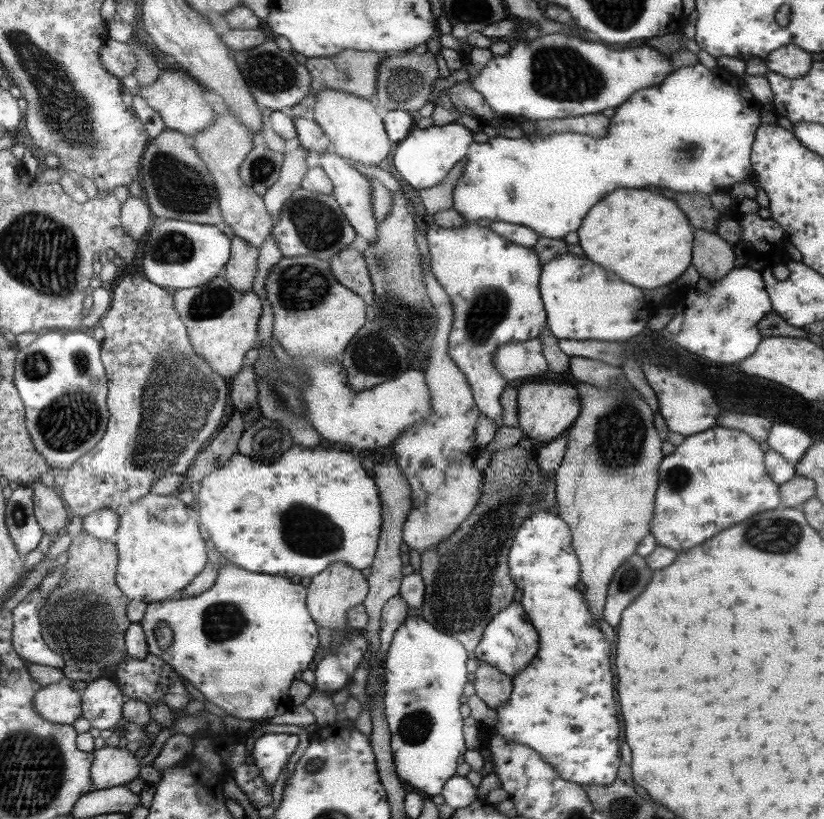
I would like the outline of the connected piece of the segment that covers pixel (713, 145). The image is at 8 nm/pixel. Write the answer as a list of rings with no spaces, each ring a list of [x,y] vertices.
[[[691,64],[676,67],[674,72],[670,73],[662,83],[635,92],[633,96],[626,101],[626,104],[617,107],[615,114],[609,118],[609,132],[605,138],[592,137],[588,138],[590,142],[586,142],[586,135],[584,134],[564,132],[560,134],[550,134],[550,136],[536,136],[536,138],[528,138],[528,136],[525,136],[516,139],[505,137],[486,139],[478,137],[466,128],[466,126],[457,122],[442,126],[433,125],[424,130],[416,126],[411,130],[409,137],[398,143],[398,148],[395,150],[394,168],[396,168],[396,170],[400,172],[400,176],[417,191],[432,188],[440,184],[450,171],[458,169],[458,182],[456,182],[454,192],[452,192],[452,199],[454,199],[452,208],[458,211],[467,221],[477,222],[478,220],[491,220],[492,222],[500,221],[518,224],[520,226],[526,226],[526,228],[532,228],[532,230],[537,232],[539,237],[560,240],[564,239],[570,232],[577,232],[577,230],[581,228],[585,217],[588,216],[588,210],[592,209],[592,206],[594,206],[596,202],[600,202],[606,194],[610,194],[612,190],[616,190],[616,188],[620,188],[620,186],[622,186],[622,188],[646,188],[646,186],[652,184],[652,186],[670,188],[670,190],[676,190],[676,192],[712,195],[718,192],[730,192],[732,186],[737,182],[745,183],[750,181],[751,176],[753,176],[753,142],[757,139],[758,126],[760,126],[760,110],[762,110],[760,100],[754,100],[752,92],[748,92],[748,88],[744,86],[744,81],[740,82],[740,80],[734,78],[734,76],[724,78],[720,72],[708,70],[708,66],[704,68],[702,64],[696,64],[696,66]]]

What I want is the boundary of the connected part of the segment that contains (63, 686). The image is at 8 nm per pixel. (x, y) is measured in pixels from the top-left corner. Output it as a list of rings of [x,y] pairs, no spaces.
[[[68,678],[43,687],[34,705],[44,719],[58,724],[76,724],[84,716],[83,695],[74,688],[74,680]]]

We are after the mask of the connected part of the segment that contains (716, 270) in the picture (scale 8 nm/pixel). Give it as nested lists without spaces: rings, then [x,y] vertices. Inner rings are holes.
[[[708,230],[694,232],[694,267],[702,278],[714,282],[735,267],[736,252],[730,243]]]

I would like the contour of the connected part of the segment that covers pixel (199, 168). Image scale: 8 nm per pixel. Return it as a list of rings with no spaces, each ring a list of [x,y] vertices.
[[[166,128],[146,147],[145,156],[142,157],[140,183],[143,192],[146,193],[147,205],[156,220],[170,219],[212,226],[222,225],[224,220],[219,207],[216,182],[190,142],[191,140],[181,132]]]

